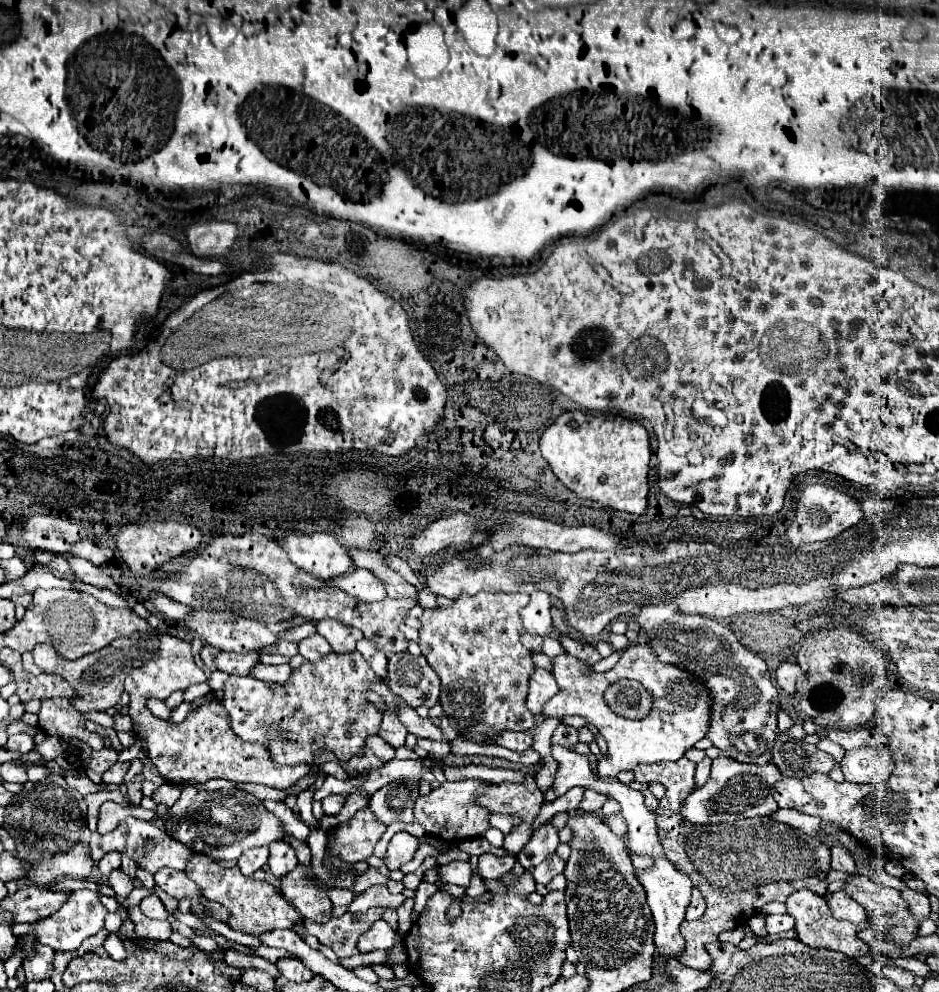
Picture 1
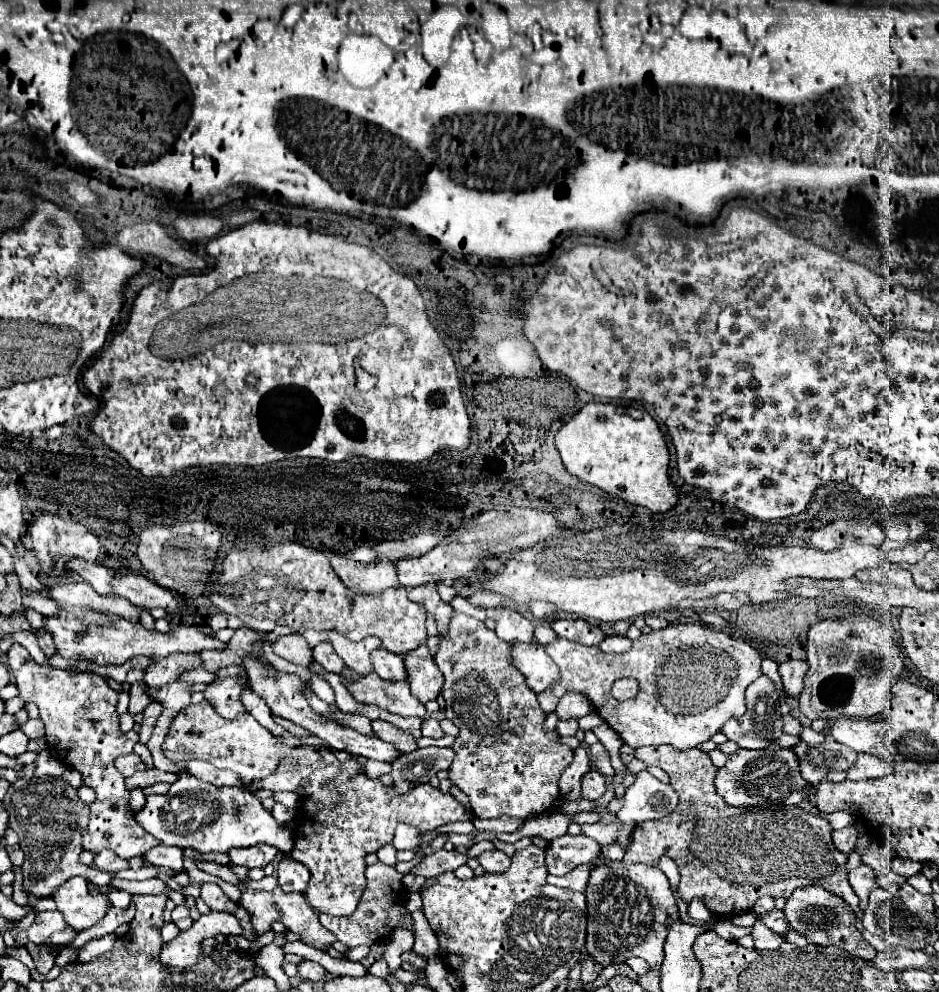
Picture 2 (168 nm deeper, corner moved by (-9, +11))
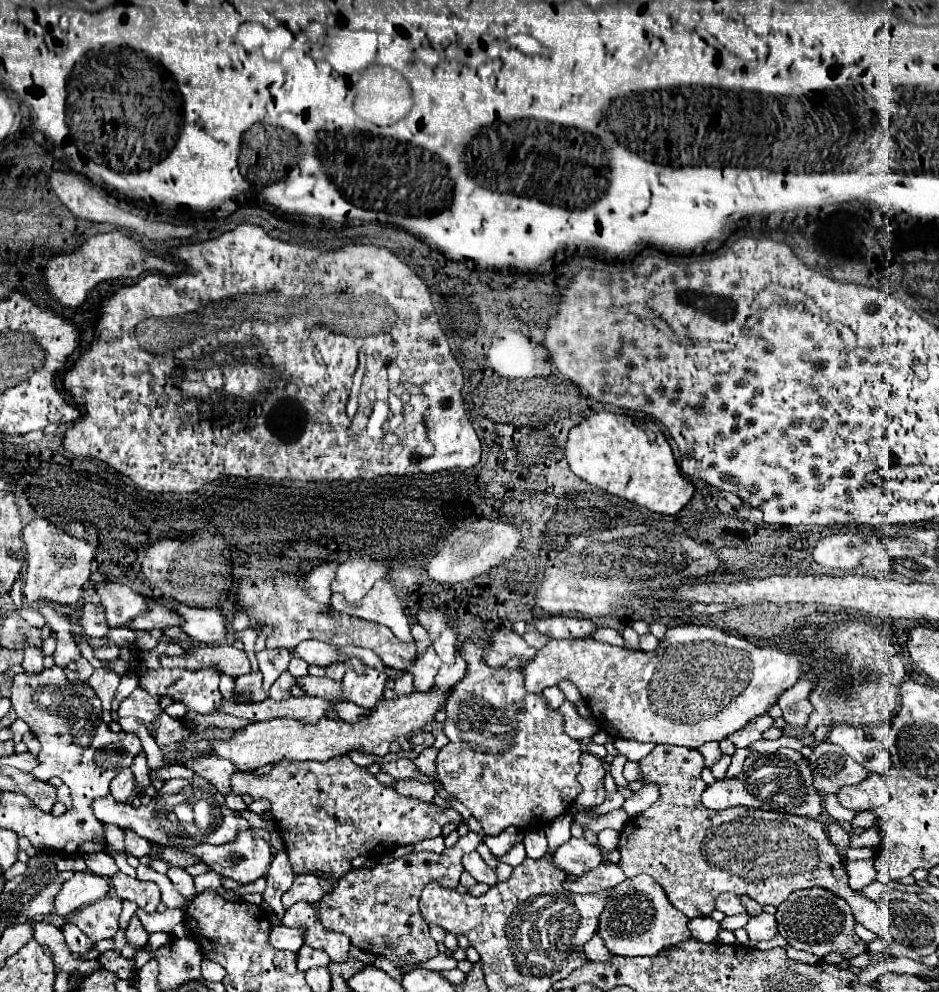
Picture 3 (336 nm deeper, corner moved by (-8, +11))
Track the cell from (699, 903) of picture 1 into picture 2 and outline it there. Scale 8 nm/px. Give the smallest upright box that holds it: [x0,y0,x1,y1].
[688,899,714,921]

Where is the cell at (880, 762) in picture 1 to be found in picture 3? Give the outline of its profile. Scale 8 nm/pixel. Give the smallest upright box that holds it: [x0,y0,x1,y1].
[837,773,889,813]

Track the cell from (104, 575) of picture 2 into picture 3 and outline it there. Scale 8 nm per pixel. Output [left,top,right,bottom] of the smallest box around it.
[95,583,149,627]

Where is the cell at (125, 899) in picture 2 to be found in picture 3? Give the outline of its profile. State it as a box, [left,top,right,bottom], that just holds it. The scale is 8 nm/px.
[137,909,183,933]

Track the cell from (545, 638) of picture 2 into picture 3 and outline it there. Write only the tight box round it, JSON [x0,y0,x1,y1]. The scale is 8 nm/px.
[523,631,549,651]

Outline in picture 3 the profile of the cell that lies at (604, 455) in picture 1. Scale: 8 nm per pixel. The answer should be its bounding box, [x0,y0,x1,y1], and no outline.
[567,413,693,515]

